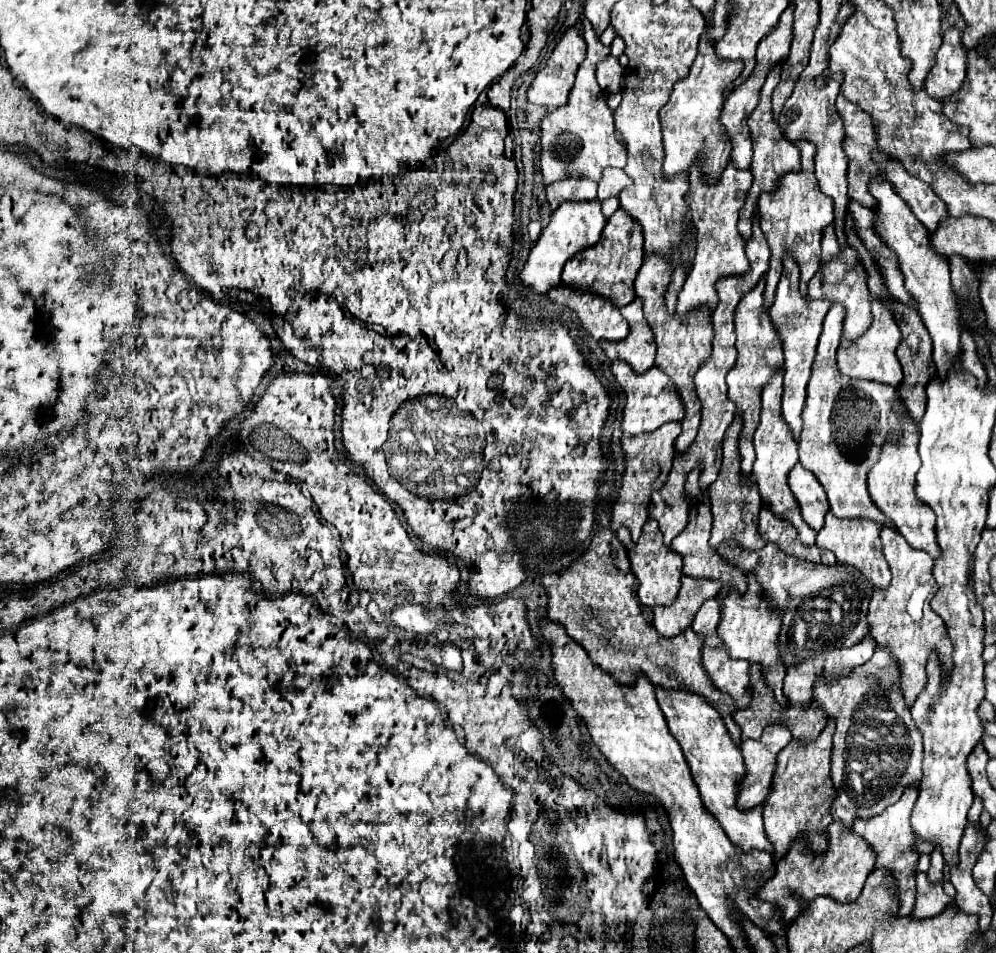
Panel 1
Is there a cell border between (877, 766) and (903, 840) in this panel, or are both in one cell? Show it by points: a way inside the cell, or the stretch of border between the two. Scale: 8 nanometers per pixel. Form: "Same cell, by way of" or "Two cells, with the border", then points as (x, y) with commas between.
Two cells, with the border (867, 820), (873, 818), (873, 816), (878, 816), (881, 812), (885, 811), (885, 808), (897, 802), (903, 795), (905, 788), (913, 784)

